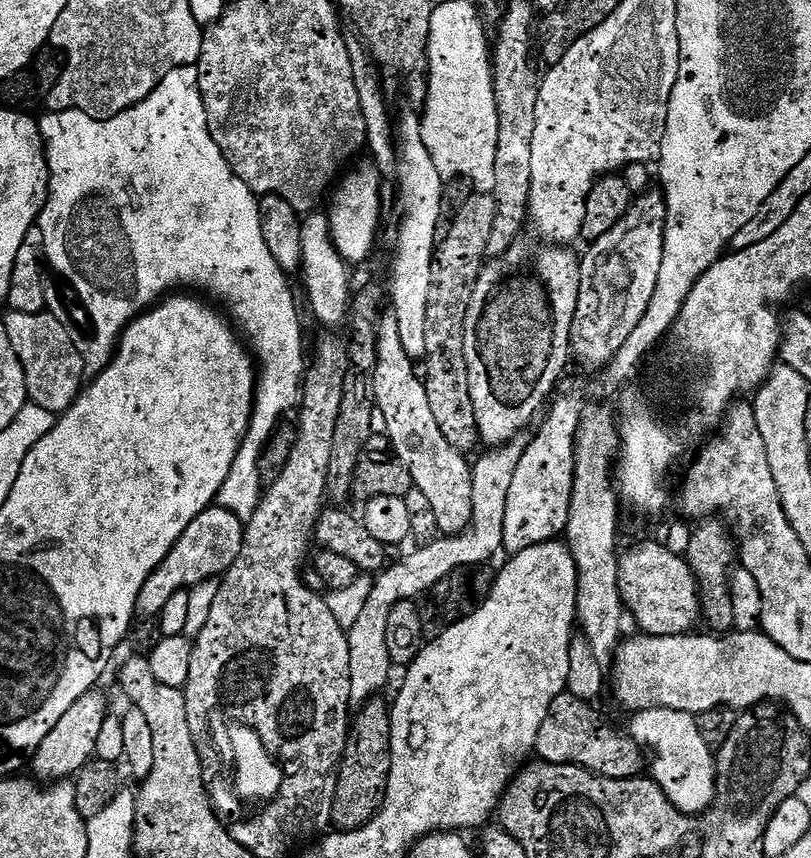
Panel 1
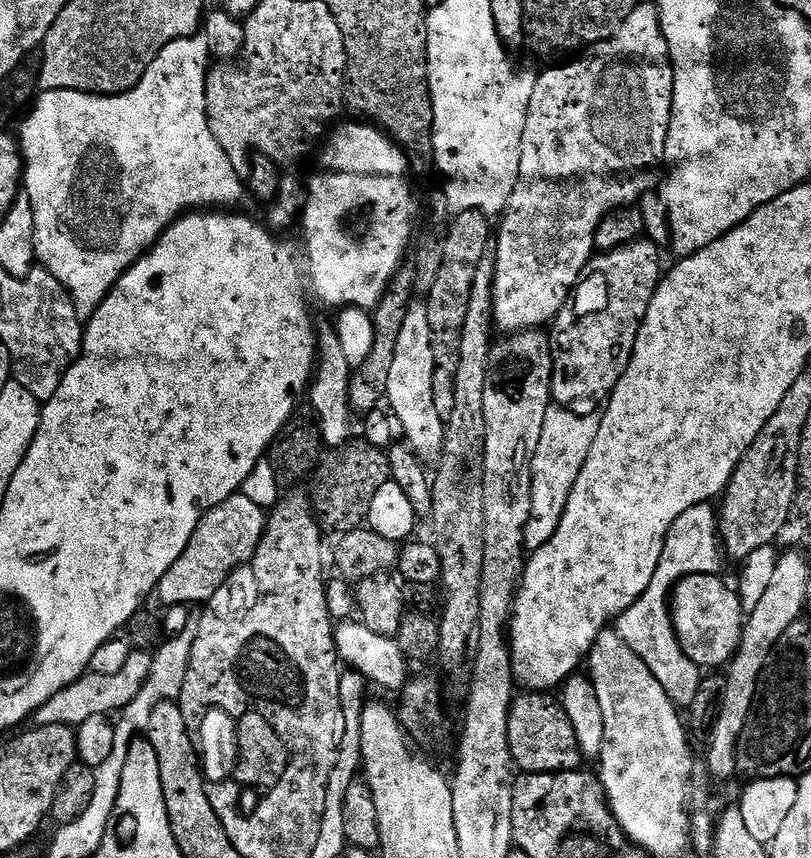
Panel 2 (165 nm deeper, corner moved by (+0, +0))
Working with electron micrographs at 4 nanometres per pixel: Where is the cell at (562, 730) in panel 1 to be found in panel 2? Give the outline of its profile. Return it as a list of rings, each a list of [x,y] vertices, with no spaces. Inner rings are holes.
[[[540,694],[534,698],[515,699],[509,709],[507,724],[508,749],[511,752],[512,763],[517,771],[527,775],[558,774],[575,764],[577,746],[575,736],[570,726],[568,716],[559,701],[542,698]]]

